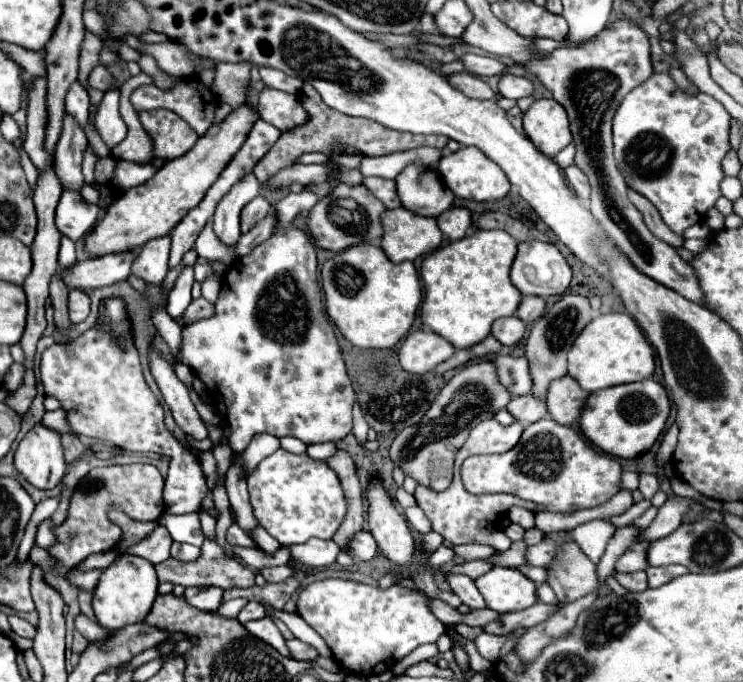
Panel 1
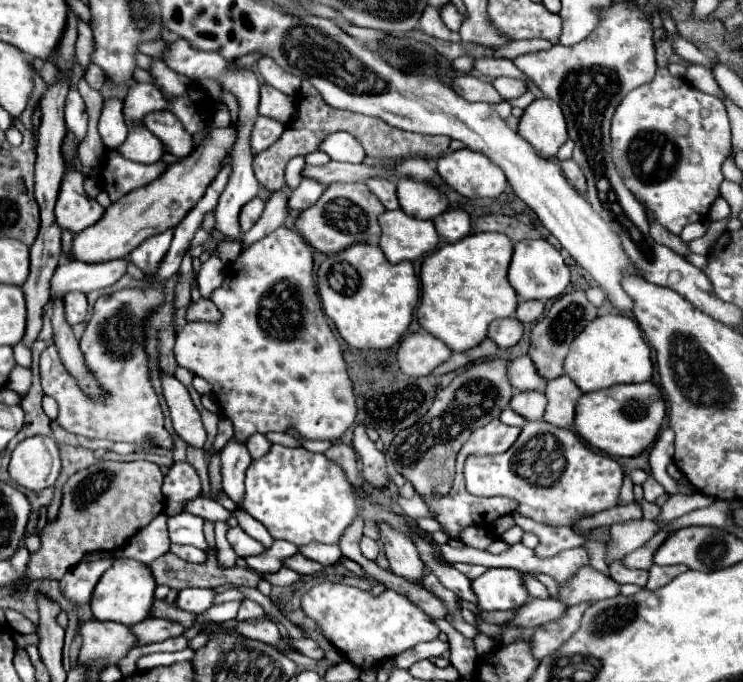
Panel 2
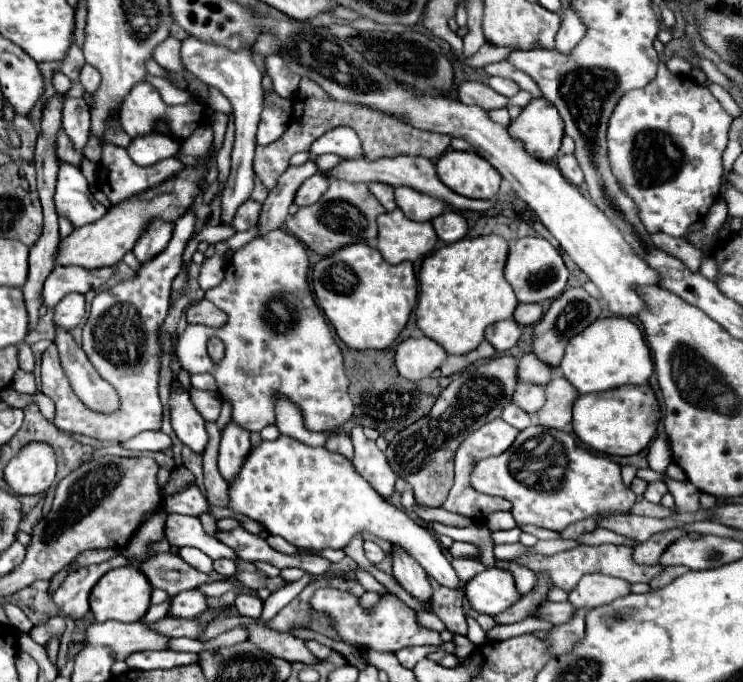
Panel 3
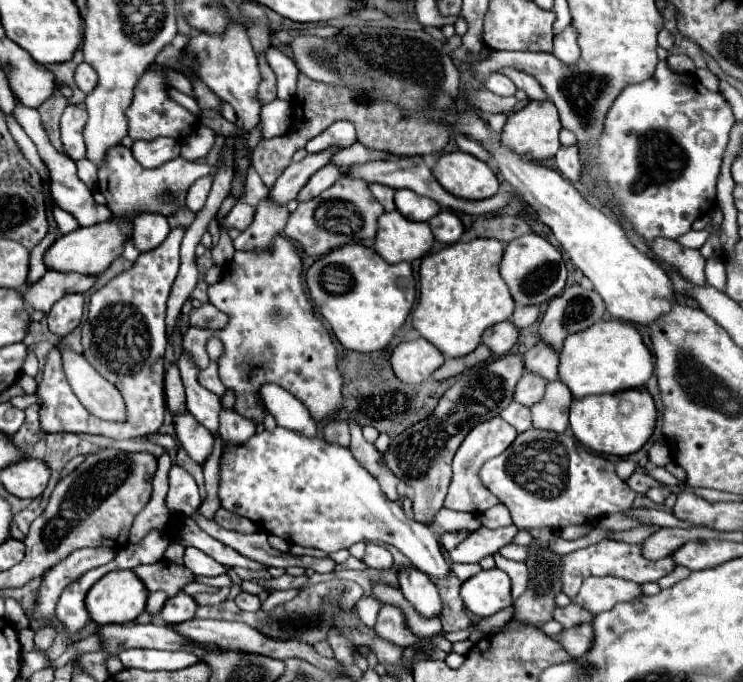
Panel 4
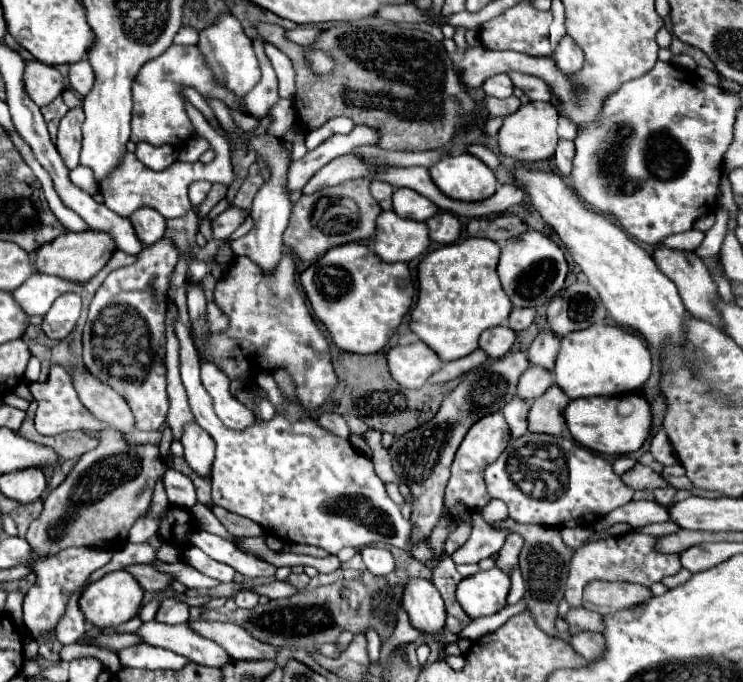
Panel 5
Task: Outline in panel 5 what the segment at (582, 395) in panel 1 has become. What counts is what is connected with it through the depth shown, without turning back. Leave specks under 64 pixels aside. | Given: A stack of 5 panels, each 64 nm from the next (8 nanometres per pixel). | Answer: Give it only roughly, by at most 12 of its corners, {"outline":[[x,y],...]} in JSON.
{"outline":[[552,384],[530,402],[528,430],[562,434],[568,396]]}

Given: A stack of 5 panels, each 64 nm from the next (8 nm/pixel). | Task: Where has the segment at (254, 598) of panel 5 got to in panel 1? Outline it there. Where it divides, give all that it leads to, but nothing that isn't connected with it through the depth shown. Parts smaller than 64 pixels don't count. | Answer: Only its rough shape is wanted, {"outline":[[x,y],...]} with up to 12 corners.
{"outline":[[248,602],[240,610],[242,624],[266,616],[260,602]]}

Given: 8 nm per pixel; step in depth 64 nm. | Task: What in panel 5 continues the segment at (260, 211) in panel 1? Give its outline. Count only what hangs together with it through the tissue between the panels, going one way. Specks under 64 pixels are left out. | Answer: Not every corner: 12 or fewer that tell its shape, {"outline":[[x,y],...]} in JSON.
{"outline":[[230,206],[212,222],[214,238],[228,240],[248,218],[242,208]]}

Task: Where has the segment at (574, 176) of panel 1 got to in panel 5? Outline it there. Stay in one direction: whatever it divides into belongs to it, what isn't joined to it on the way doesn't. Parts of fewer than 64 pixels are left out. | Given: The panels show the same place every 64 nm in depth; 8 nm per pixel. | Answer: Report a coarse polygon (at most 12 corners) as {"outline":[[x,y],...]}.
{"outline":[[560,140],[554,158],[562,176],[570,176],[574,142]]}

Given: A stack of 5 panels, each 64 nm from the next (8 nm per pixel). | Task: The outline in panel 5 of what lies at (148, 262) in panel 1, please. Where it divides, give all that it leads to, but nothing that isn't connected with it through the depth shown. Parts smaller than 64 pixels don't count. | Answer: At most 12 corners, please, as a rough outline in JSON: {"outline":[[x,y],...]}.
{"outline":[[152,208],[130,216],[134,232],[144,246],[164,238],[166,220]]}

